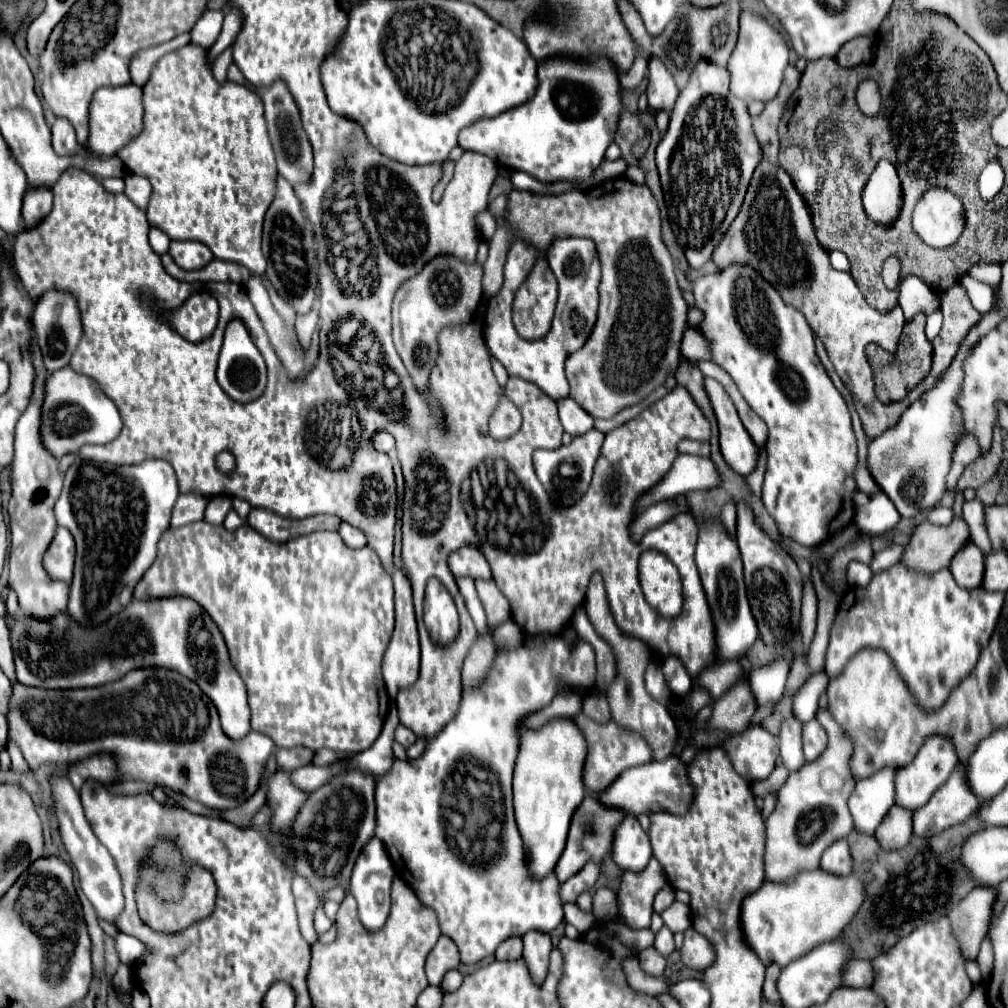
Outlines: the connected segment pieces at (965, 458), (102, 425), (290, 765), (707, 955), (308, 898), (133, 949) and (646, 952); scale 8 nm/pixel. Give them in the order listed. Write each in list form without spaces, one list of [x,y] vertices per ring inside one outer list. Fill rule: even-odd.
[[[966,436],[956,445],[950,472],[946,479],[947,489],[954,490],[964,468],[980,456],[980,447],[974,436]]]
[[[64,368],[48,376],[46,398],[42,406],[42,440],[52,456],[76,454],[86,444],[108,444],[122,432],[122,418],[116,404],[88,376]]]
[[[296,746],[296,748],[282,748],[276,752],[276,770],[294,770],[294,768],[300,768],[300,766],[306,766],[306,764],[312,764],[312,756],[314,752],[304,748],[304,746]]]
[[[692,926],[686,930],[686,938],[684,938],[684,946],[680,948],[680,960],[684,962],[684,966],[696,970],[696,972],[704,972],[714,964],[714,948],[710,944],[710,940],[706,940],[702,934],[698,934]]]
[[[294,876],[292,890],[294,890],[294,898],[296,898],[296,913],[298,924],[300,924],[300,932],[304,939],[312,945],[317,941],[313,917],[314,910],[318,906],[318,896],[312,890],[312,886],[308,884],[308,880],[304,880],[300,876]]]
[[[118,934],[114,938],[114,946],[116,946],[120,962],[124,962],[128,966],[132,966],[134,960],[138,960],[144,954],[144,948],[146,948],[140,940],[136,940],[134,936],[128,936],[128,934]]]
[[[654,946],[640,950],[638,960],[640,960],[640,966],[644,972],[648,972],[652,976],[662,976],[664,966],[666,966],[666,958]]]

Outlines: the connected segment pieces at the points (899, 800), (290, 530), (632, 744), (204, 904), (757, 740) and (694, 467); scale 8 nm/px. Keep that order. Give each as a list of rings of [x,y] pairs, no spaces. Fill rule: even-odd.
[[[928,736],[928,740],[924,740],[912,764],[896,772],[896,804],[902,808],[918,810],[948,780],[948,776],[956,766],[958,766],[958,756],[956,750],[952,748],[952,740],[948,740],[946,736]]]
[[[252,508],[248,516],[248,524],[252,528],[256,528],[262,536],[278,544],[288,542],[296,536],[318,532],[318,530],[338,530],[340,522],[342,520],[338,516],[312,516],[304,520],[290,520],[268,510],[260,510],[260,508]]]
[[[584,714],[574,718],[576,724],[582,728],[586,742],[588,742],[588,756],[586,756],[586,766],[584,766],[584,784],[588,792],[602,792],[616,780],[616,776],[636,764],[644,764],[650,760],[650,746],[632,730],[620,728],[610,720],[610,724],[596,724]]]
[[[190,868],[188,880],[184,882],[184,892],[186,892],[186,896],[180,904],[160,904],[160,900],[156,900],[148,892],[148,888],[144,888],[144,884],[142,884],[140,892],[138,892],[138,914],[140,914],[140,918],[154,932],[168,932],[168,934],[182,932],[184,928],[190,928],[192,924],[206,920],[212,914],[214,900],[216,900],[216,884],[214,884],[210,872],[206,872],[202,868]]]
[[[750,726],[722,744],[732,758],[734,770],[748,782],[766,780],[778,758],[778,740],[762,726]]]
[[[680,454],[672,470],[664,476],[664,480],[640,500],[638,512],[666,498],[688,494],[692,490],[709,490],[721,482],[722,478],[718,474],[718,468],[714,466],[712,460],[690,456],[690,454]]]

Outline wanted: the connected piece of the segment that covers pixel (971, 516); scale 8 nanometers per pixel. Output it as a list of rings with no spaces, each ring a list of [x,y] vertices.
[[[980,500],[964,502],[964,506],[962,506],[962,518],[966,520],[972,538],[976,538],[976,546],[984,554],[988,554],[992,548],[990,548],[990,538],[988,538],[986,526],[984,526],[984,506],[982,506],[982,502]]]

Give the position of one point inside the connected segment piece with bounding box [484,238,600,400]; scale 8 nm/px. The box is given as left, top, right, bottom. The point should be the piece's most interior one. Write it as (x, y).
(574, 261)

